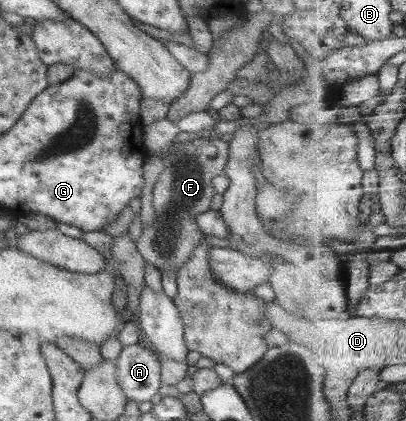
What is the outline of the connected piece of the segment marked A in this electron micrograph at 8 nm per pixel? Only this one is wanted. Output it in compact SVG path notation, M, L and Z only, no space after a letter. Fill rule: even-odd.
M136 341L124 343L115 360L116 382L128 400L150 401L158 393L161 360Z

